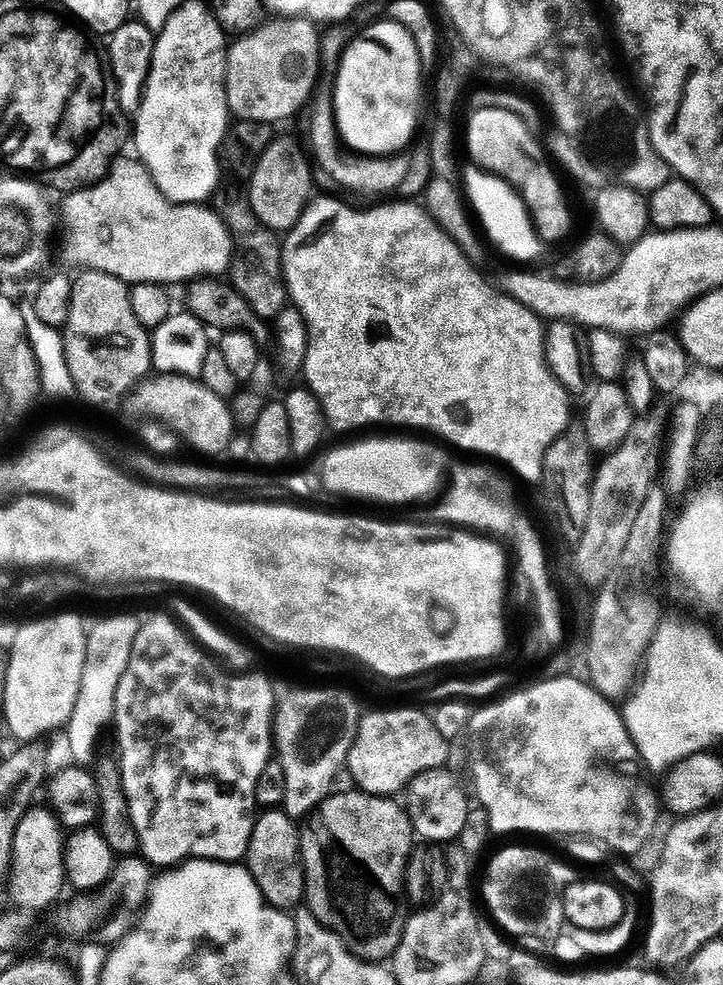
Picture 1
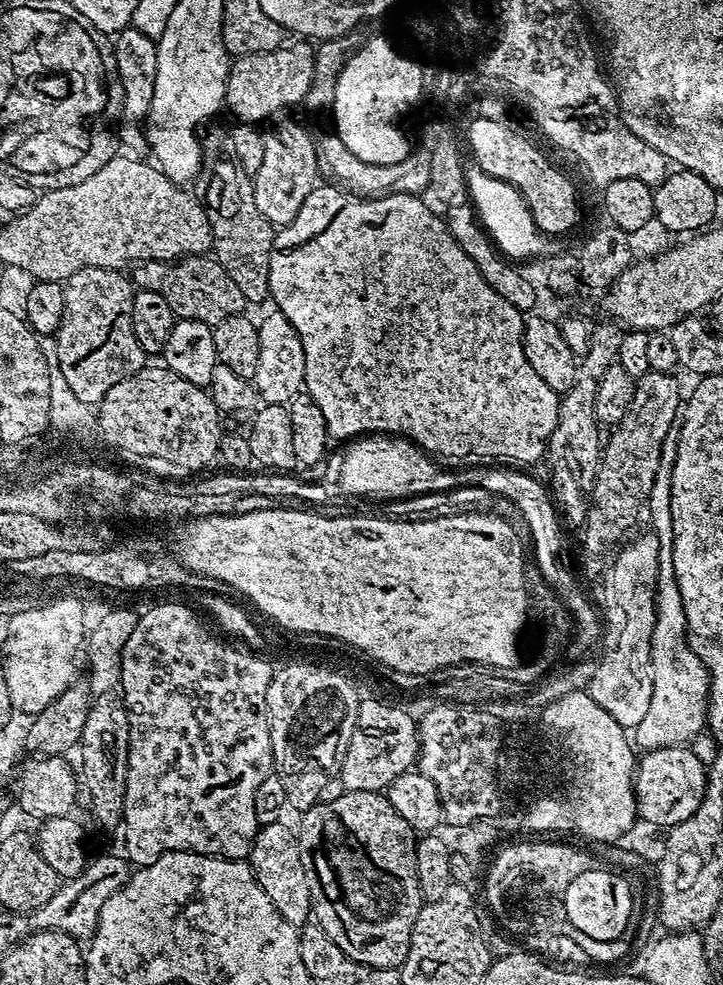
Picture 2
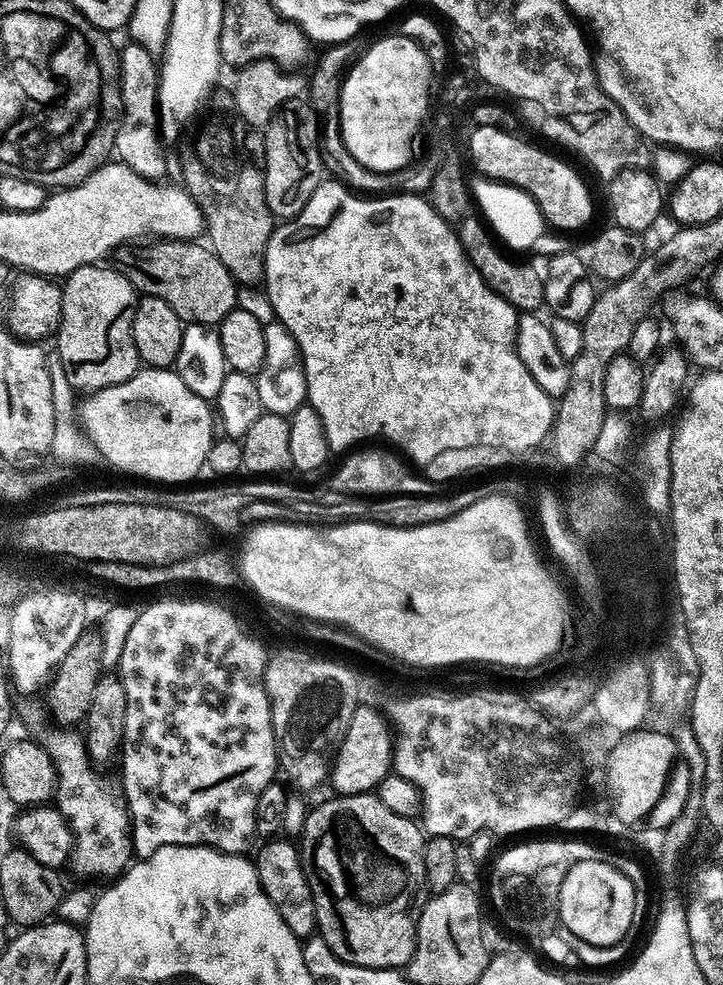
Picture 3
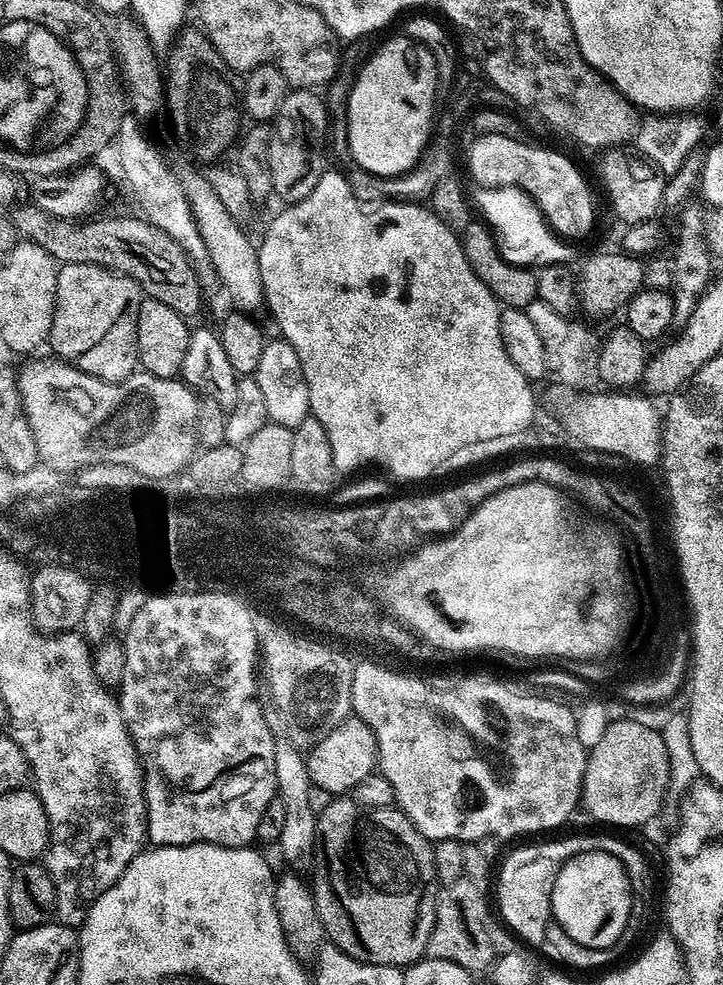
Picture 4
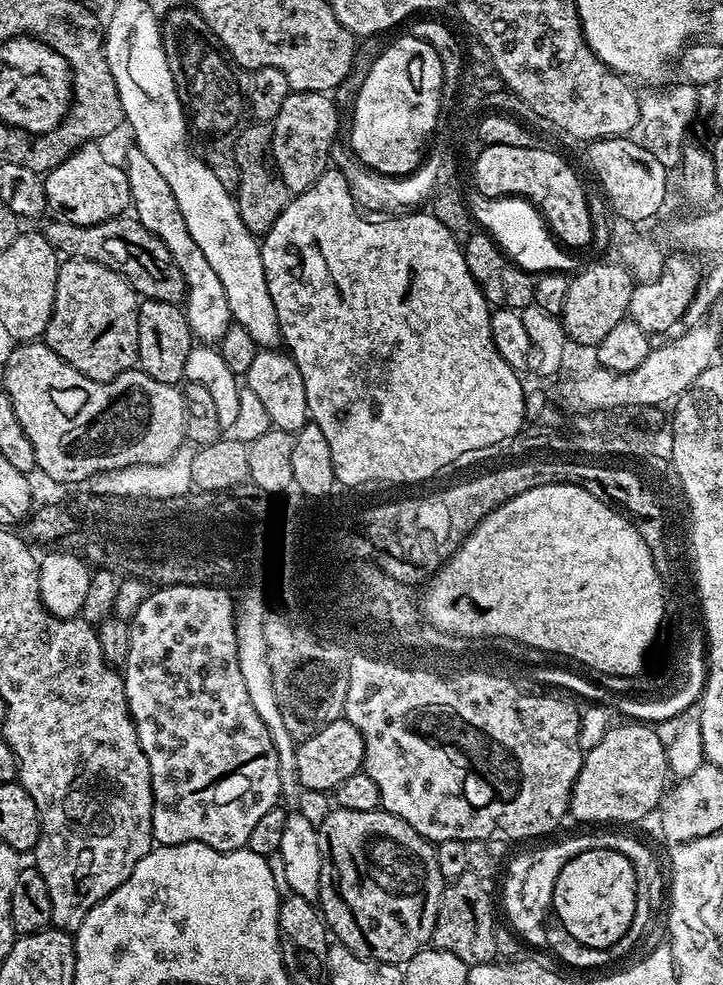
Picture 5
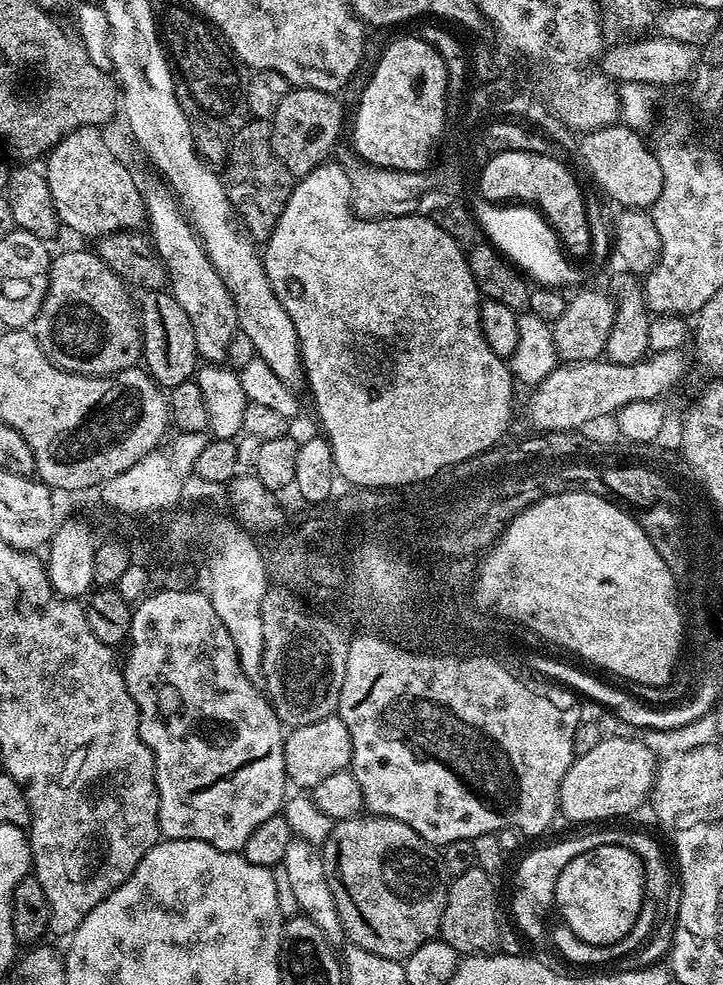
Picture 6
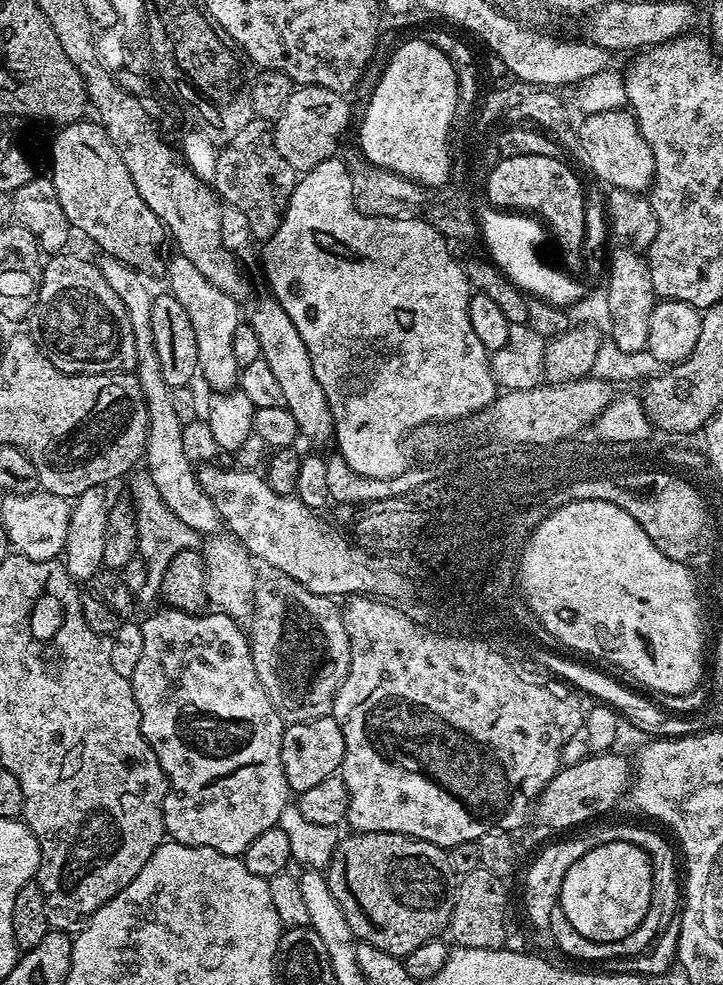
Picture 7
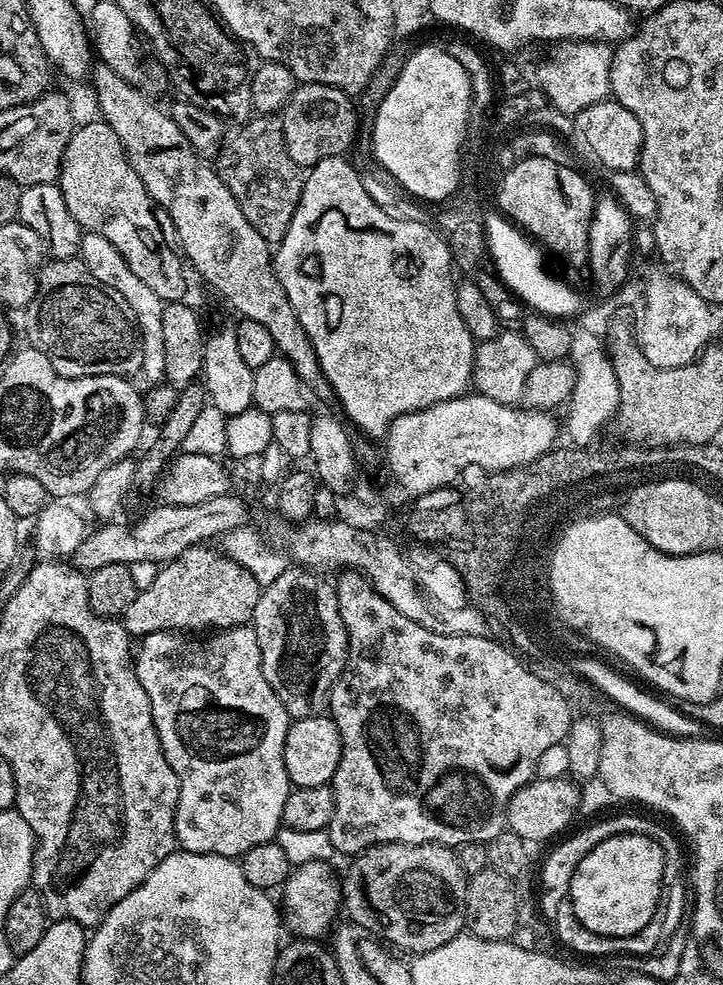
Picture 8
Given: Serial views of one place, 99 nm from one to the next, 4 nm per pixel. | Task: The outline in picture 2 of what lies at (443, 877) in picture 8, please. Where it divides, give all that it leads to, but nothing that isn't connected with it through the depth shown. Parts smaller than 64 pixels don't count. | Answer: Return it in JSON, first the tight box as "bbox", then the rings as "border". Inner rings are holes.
{"bbox":[299,791,426,969],"border":[[[346,791],[334,802],[307,808],[299,819],[302,870],[306,870],[306,886],[310,886],[315,923],[354,962],[371,968],[399,969],[408,953],[414,922],[426,903],[418,890],[417,833],[390,806],[387,795],[378,792]]]}

